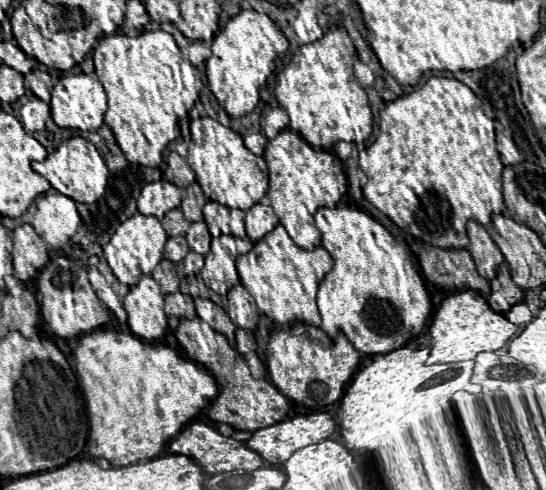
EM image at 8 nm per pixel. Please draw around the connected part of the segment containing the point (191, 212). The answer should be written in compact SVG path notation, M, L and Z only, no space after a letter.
M190 184L188 186L188 194L186 198L182 200L182 212L184 212L184 218L188 222L198 222L202 220L202 208L206 204L206 198L202 194L202 190L198 188L198 184Z

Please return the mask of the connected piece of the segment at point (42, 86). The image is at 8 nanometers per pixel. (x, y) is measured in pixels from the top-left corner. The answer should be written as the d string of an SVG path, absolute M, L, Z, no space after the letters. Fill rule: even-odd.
M33 70L25 75L24 85L38 98L42 98L44 102L50 102L50 90L54 87L54 84L52 77L46 72L46 70Z

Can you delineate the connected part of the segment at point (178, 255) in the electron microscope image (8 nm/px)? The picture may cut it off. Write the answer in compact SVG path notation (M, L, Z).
M174 236L174 238L168 238L166 242L166 248L164 248L164 258L172 260L172 262L180 262L186 254L188 254L188 242L184 236Z

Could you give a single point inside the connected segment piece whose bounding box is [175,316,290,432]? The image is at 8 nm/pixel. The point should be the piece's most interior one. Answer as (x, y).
(246, 404)

